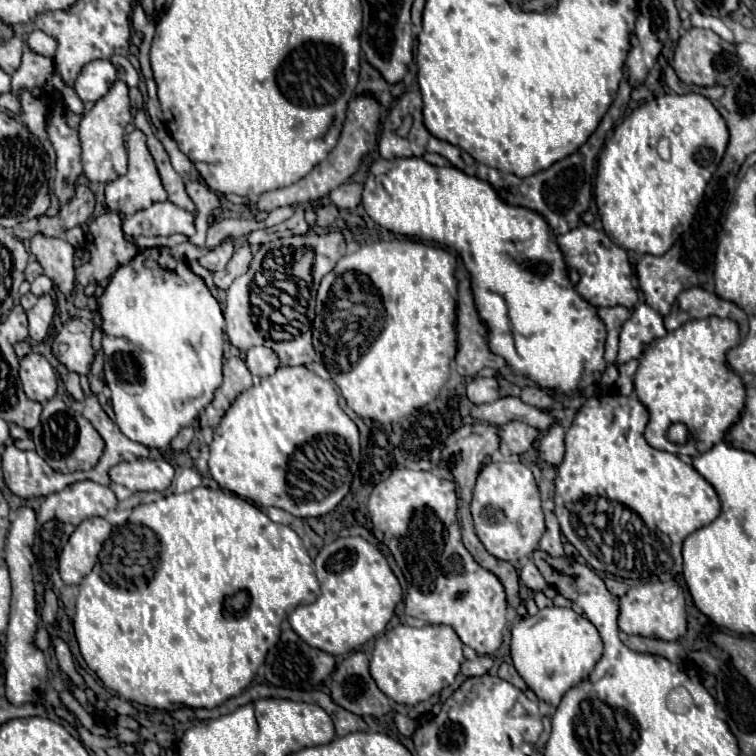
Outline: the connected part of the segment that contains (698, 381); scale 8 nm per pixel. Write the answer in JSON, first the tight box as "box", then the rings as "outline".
{"box":[635,316,745,452],"outline":[[[709,316],[703,320],[689,320],[681,328],[669,332],[663,338],[657,338],[649,344],[649,348],[643,352],[639,368],[635,372],[635,392],[639,400],[649,410],[649,424],[645,430],[645,440],[665,452],[673,452],[673,442],[667,440],[667,428],[675,422],[683,422],[695,442],[695,448],[699,452],[707,452],[717,442],[725,438],[725,432],[739,422],[743,406],[745,406],[745,386],[741,382],[741,376],[735,374],[725,360],[725,354],[739,344],[739,326],[737,322],[729,318],[717,318]]]}

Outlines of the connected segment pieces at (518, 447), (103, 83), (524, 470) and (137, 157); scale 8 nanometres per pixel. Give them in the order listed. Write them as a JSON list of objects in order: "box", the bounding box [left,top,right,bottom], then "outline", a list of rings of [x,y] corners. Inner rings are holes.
[{"box":[499,422,539,456],"outline":[[[509,422],[499,428],[499,436],[501,436],[501,446],[505,444],[509,454],[519,456],[533,446],[539,432],[525,422]]]},{"box":[75,60,117,102],"outline":[[[91,60],[83,66],[75,82],[75,92],[83,102],[97,102],[109,92],[117,78],[117,66],[113,66],[111,60]]]},{"box":[471,462,545,564],"outline":[[[491,462],[481,470],[473,490],[471,514],[475,522],[475,532],[487,552],[511,564],[521,558],[527,558],[537,548],[545,532],[537,482],[531,470],[521,462]]]},{"box":[105,130,167,216],"outline":[[[133,130],[127,136],[127,154],[129,154],[129,170],[127,170],[127,174],[121,176],[121,178],[117,178],[117,180],[113,180],[113,182],[109,182],[105,186],[105,198],[107,198],[109,210],[125,214],[125,216],[135,214],[139,210],[145,210],[145,208],[149,208],[155,202],[167,200],[167,192],[163,188],[163,184],[161,184],[161,178],[159,178],[157,166],[153,162],[153,156],[147,150],[145,134],[143,132]]]}]

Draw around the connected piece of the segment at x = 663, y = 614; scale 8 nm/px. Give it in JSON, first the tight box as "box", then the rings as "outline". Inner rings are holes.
{"box":[619,580,687,640],"outline":[[[651,580],[649,584],[631,588],[625,598],[621,598],[619,612],[619,628],[625,634],[639,634],[645,638],[657,640],[677,640],[687,632],[687,616],[685,616],[685,596],[677,582],[661,582]]]}

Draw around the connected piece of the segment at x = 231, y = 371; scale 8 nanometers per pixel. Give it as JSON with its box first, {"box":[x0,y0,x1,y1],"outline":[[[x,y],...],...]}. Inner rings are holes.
{"box":[213,358,253,412],"outline":[[[229,358],[229,360],[225,360],[225,364],[223,364],[223,376],[225,376],[225,380],[223,380],[223,384],[219,386],[219,390],[215,394],[217,400],[213,402],[213,406],[217,410],[221,410],[221,412],[225,412],[229,408],[229,404],[241,392],[245,392],[247,388],[253,386],[251,384],[251,372],[247,370],[247,366],[245,366],[245,362],[241,358]]]}

